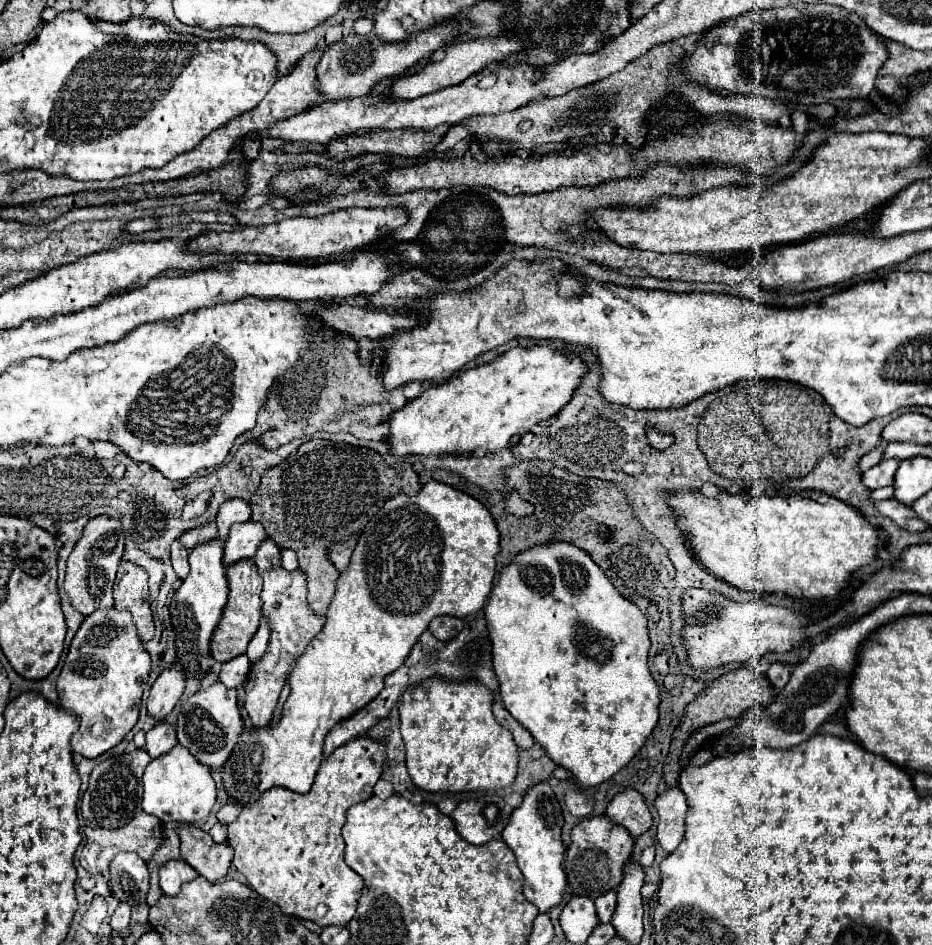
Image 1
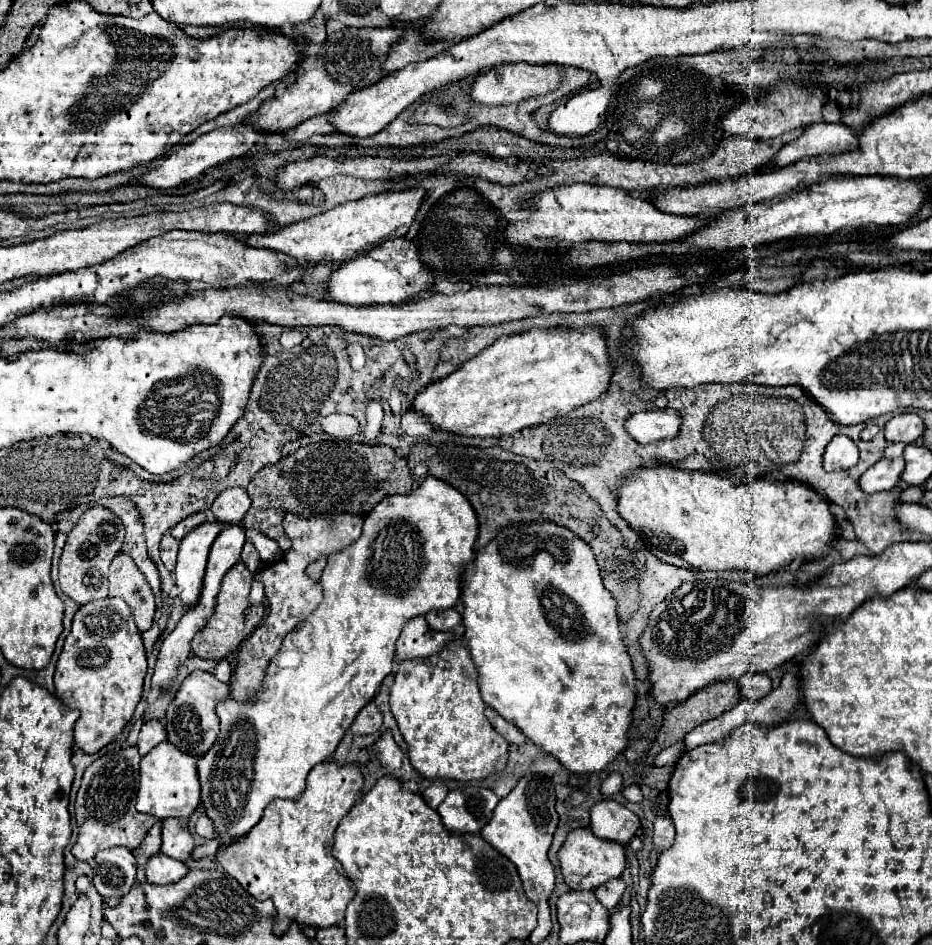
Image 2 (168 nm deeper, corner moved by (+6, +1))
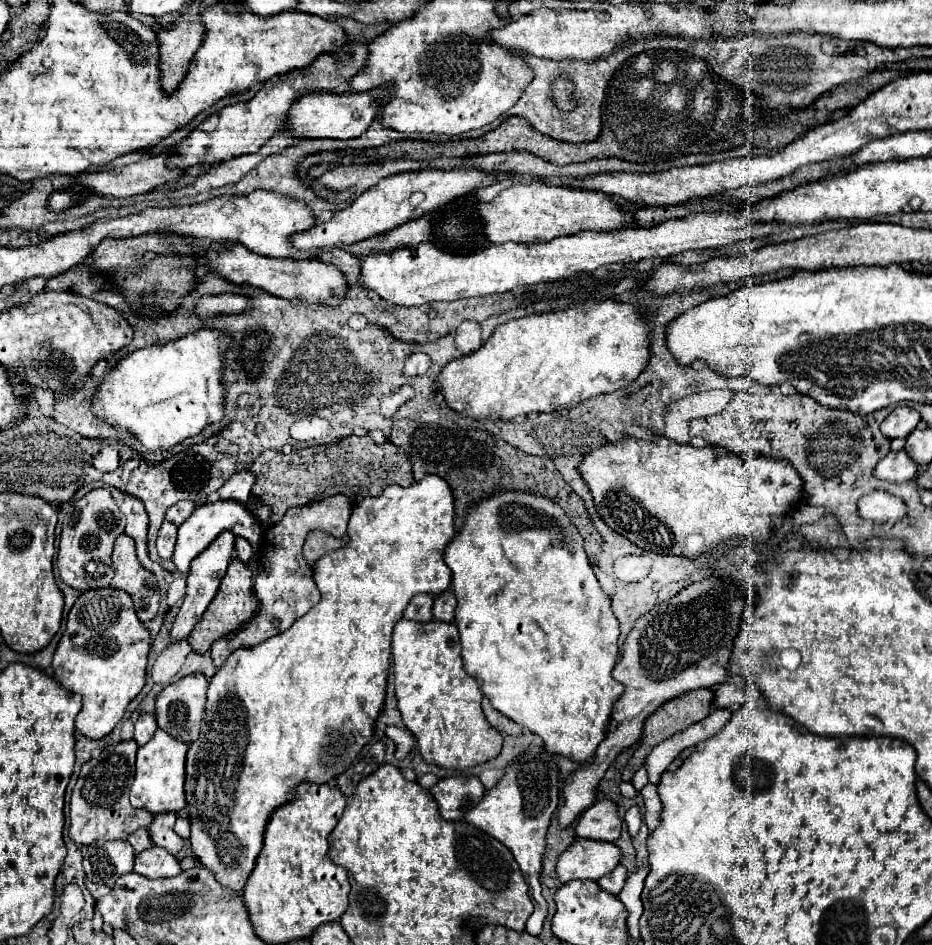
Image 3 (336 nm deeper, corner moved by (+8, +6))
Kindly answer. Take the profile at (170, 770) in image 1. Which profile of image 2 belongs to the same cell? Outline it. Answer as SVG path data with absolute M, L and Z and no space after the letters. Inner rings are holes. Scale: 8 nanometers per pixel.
M162 741L160 745L156 745L148 755L142 757L136 809L158 819L192 817L192 813L200 805L200 779L196 763L198 763L196 757L180 753L170 741Z

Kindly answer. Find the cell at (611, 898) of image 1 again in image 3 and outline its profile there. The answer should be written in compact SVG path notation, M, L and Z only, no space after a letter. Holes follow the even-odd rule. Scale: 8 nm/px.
M618 864L610 874L606 874L604 878L600 878L598 884L600 884L602 890L606 890L606 892L610 892L610 894L616 896L624 888L624 884L626 884L626 874L628 874L626 868L622 864Z

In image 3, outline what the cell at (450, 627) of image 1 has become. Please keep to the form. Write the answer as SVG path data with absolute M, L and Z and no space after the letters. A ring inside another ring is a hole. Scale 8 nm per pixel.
M444 590L442 594L436 596L434 600L434 618L444 620L444 622L452 622L454 620L454 608L456 608L456 598L450 590Z

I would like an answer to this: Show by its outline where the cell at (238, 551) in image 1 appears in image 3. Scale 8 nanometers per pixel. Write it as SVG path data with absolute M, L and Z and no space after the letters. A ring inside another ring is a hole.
M222 532L214 544L210 544L200 556L196 556L190 564L190 574L188 574L188 580L186 580L186 596L184 596L184 604L176 616L176 622L174 622L174 628L172 628L172 638L174 640L180 640L180 638L188 638L188 632L194 628L194 624L202 618L204 614L204 608L212 602L212 598L216 596L216 590L220 586L220 580L232 560L232 554L234 554L234 534L232 532Z

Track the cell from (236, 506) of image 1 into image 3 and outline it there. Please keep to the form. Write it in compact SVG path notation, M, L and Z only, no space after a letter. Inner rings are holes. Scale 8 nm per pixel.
M242 470L242 472L236 472L230 476L230 480L218 490L220 498L224 500L236 500L236 502L246 502L248 496L250 496L250 490L254 486L254 472L250 470Z

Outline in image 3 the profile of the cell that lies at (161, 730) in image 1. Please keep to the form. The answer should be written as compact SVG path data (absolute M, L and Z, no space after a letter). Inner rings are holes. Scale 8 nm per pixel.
M140 714L138 720L136 720L136 734L134 734L136 744L138 744L138 746L146 744L146 742L154 736L156 728L158 728L158 726L156 726L154 714Z

